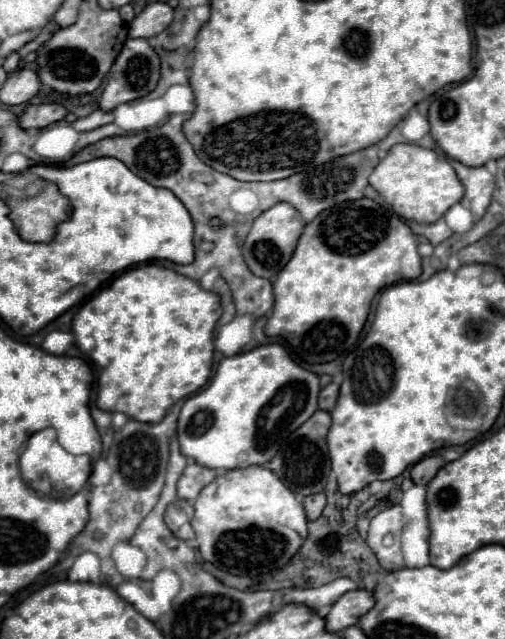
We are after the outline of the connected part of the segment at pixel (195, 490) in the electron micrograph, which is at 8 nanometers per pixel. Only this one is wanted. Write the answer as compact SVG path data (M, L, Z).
M189 461L189 465L185 467L185 471L177 483L177 495L187 501L193 501L205 485L215 481L215 477L217 477L215 469L209 469L195 461Z

